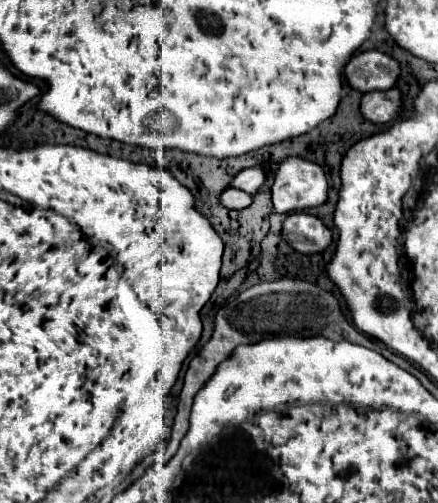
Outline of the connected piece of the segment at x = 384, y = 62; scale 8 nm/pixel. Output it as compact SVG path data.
M364 51L348 61L344 75L348 83L362 93L386 91L392 89L400 77L400 63L386 53Z

